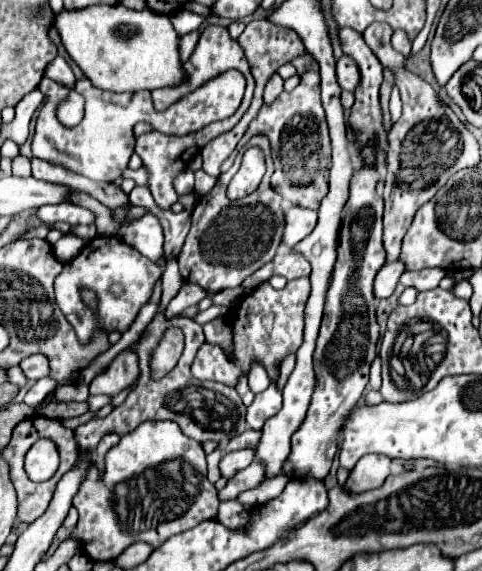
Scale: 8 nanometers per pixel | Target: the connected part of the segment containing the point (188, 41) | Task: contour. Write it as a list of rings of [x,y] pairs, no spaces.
[[[195,30],[195,32],[191,32],[189,36],[181,36],[179,50],[181,50],[181,58],[183,58],[183,62],[187,62],[187,60],[191,58],[191,54],[193,54],[193,50],[195,50],[195,46],[197,46],[199,34],[201,34],[201,32]]]

